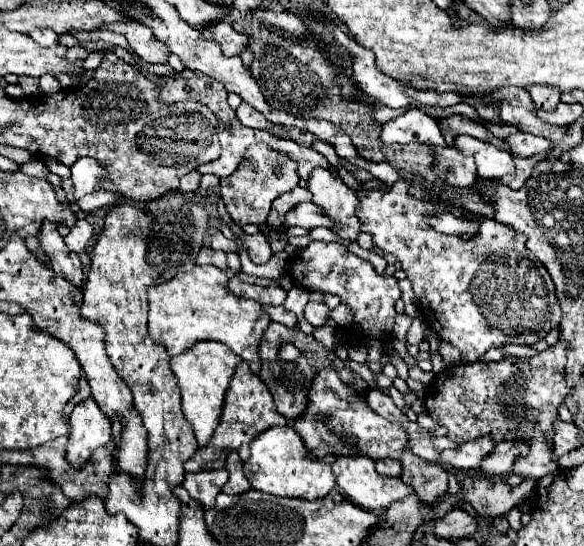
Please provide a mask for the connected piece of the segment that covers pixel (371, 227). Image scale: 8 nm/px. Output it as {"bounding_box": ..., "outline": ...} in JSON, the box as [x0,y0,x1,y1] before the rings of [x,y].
{"bounding_box":[357,181,561,363],"outline":[[[399,181],[391,191],[373,189],[373,191],[357,191],[357,219],[361,221],[361,231],[373,235],[373,243],[393,253],[407,279],[413,285],[413,293],[417,297],[419,309],[427,321],[427,325],[445,341],[455,345],[461,351],[463,363],[477,363],[491,347],[501,345],[535,345],[541,337],[545,337],[553,327],[557,327],[561,319],[561,307],[555,299],[555,287],[547,269],[527,251],[523,233],[517,233],[513,227],[497,223],[495,219],[483,217],[479,223],[479,235],[469,241],[463,241],[457,235],[441,235],[425,223],[427,213],[431,215],[437,207],[433,203],[419,201],[407,193],[407,183]]]}

